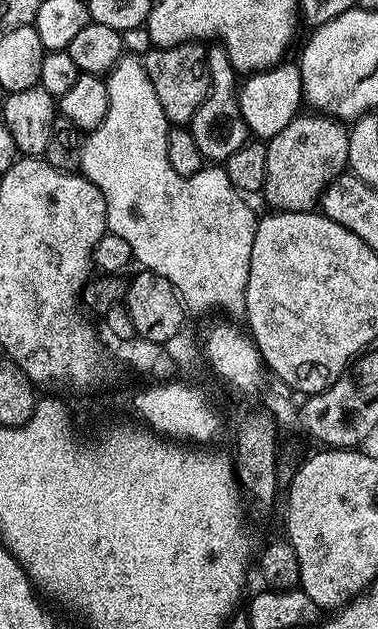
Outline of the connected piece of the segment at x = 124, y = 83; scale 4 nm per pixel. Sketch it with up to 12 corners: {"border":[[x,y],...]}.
{"border":[[140,55],[105,80],[80,175],[186,313],[244,317],[258,217],[167,162]]}

